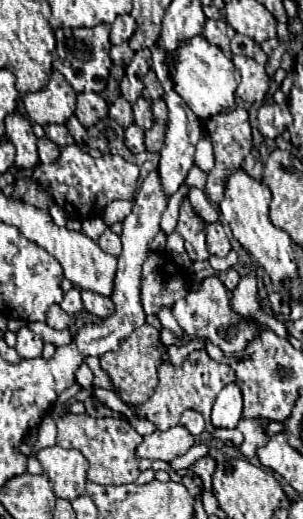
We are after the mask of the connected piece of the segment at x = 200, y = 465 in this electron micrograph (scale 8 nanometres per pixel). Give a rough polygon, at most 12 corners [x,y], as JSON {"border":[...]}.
{"border":[[211,455],[195,461],[187,471],[199,477],[203,491],[211,493],[217,459]]}

